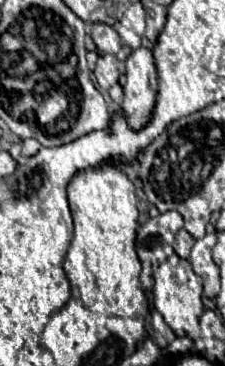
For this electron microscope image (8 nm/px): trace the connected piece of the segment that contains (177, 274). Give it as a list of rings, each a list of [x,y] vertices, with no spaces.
[[[172,254],[170,258],[166,258],[166,262],[162,262],[162,266],[158,266],[158,270],[154,272],[152,295],[154,308],[162,314],[164,322],[170,326],[170,330],[178,338],[196,340],[200,336],[198,320],[200,320],[202,312],[204,312],[202,282],[194,274],[194,270],[190,270],[190,262],[188,260],[182,260],[176,254]]]

